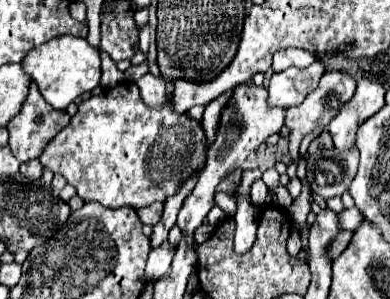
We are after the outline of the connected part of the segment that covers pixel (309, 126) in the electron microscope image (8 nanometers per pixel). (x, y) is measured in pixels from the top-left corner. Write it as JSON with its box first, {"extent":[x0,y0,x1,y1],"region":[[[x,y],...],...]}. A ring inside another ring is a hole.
{"extent":[285,71,355,159],"region":[[[327,71],[317,89],[307,95],[307,99],[297,105],[297,107],[291,107],[287,109],[285,113],[285,125],[289,127],[289,153],[293,159],[299,157],[299,147],[301,147],[301,141],[315,129],[315,127],[323,127],[327,129],[327,123],[331,123],[331,119],[341,111],[343,103],[347,103],[347,99],[351,99],[351,95],[355,93],[355,79],[349,77],[349,75],[343,75],[343,73],[337,73],[337,71]]]}

